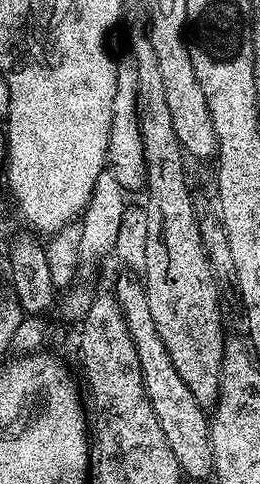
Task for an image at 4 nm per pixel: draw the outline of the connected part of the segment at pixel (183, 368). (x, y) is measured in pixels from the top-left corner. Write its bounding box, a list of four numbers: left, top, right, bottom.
[129,31,225,409]

